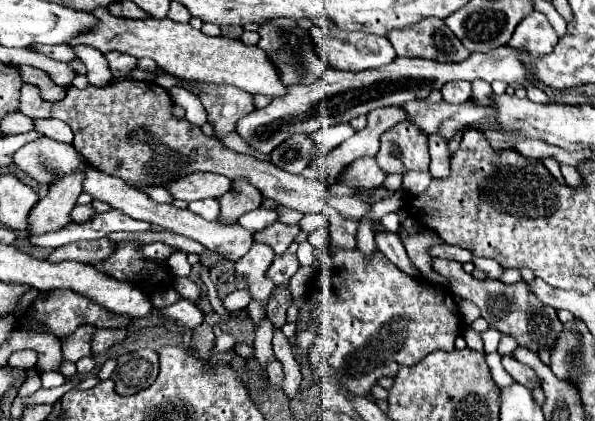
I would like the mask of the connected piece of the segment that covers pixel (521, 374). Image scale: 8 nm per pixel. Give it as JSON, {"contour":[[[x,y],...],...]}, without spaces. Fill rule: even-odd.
{"contour":[[[511,354],[503,356],[501,360],[503,360],[503,368],[515,378],[515,382],[519,382],[519,384],[523,384],[523,386],[527,386],[527,388],[539,386],[539,378],[535,376],[535,372],[533,372],[529,366],[517,362]]]}

